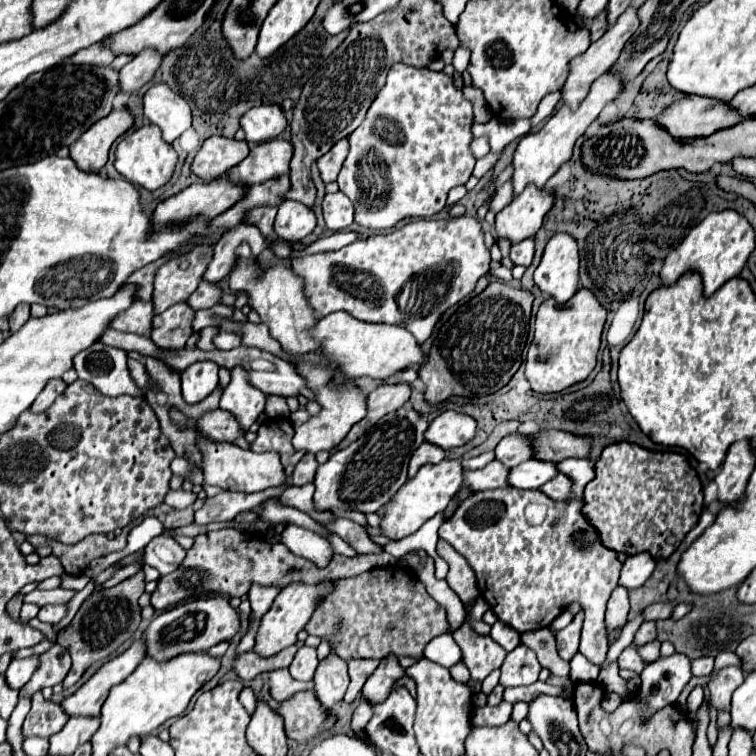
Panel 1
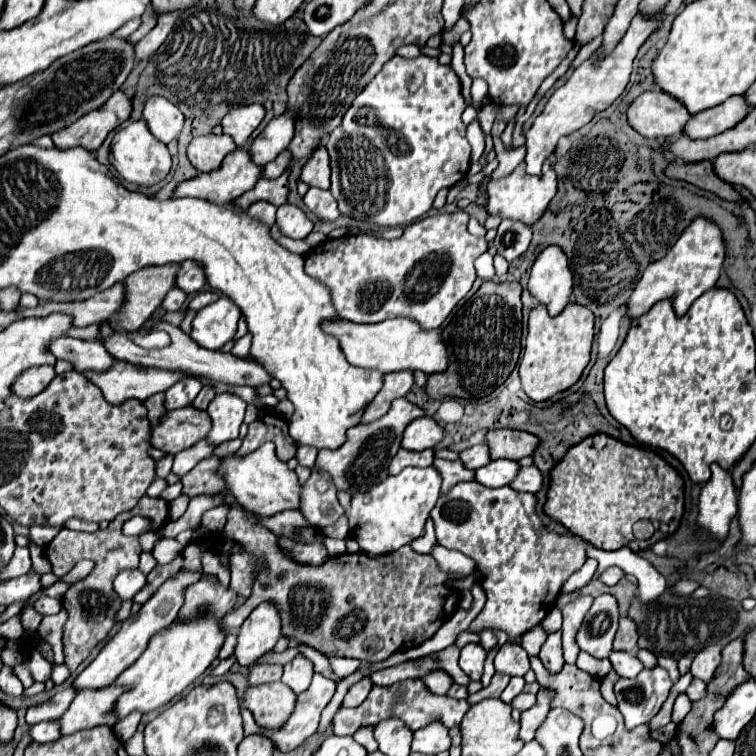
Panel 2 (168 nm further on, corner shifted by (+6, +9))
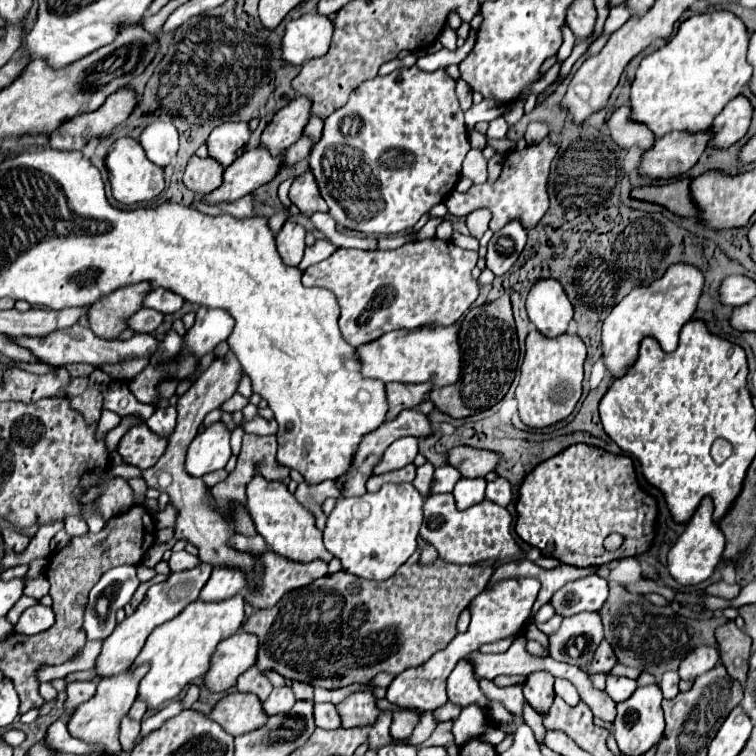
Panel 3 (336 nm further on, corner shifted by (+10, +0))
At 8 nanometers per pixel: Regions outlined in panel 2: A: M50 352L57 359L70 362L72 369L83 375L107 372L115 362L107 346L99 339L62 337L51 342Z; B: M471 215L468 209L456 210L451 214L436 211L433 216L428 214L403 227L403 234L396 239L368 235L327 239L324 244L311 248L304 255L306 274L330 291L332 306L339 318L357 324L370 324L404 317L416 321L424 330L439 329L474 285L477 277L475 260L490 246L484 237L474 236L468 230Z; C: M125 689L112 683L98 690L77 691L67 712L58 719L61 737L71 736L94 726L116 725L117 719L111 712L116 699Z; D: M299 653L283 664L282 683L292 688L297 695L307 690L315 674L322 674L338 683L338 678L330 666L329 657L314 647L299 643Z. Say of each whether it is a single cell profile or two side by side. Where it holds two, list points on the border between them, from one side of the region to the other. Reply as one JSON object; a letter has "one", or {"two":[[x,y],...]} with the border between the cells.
{"A":"one","B":"one","C":"one","D":{"two":[[299,653],[302,653],[311,662],[315,673]]}}

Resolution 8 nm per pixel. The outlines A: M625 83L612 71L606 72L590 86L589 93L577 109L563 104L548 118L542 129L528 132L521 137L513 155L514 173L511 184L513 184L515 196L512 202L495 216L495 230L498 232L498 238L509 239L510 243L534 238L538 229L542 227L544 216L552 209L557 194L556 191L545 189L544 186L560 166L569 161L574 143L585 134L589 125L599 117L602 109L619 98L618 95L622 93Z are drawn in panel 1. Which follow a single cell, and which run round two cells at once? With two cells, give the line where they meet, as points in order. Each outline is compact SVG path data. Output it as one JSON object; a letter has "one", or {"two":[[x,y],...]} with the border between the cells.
{"A":{"two":[[543,188],[534,183],[529,183],[515,196]]}}

